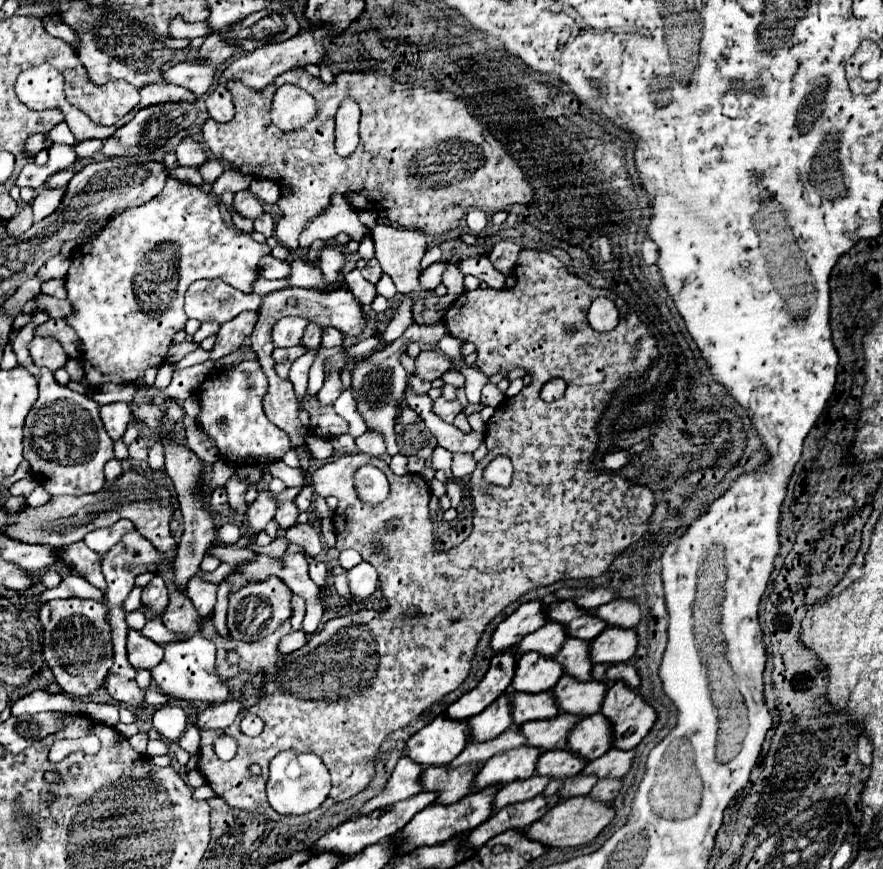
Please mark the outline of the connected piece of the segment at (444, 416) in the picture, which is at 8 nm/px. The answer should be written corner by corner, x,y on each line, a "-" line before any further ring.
437,398
433,410
435,410
435,414
437,414
441,420
445,420
445,422
453,422
453,418
463,410
463,406
459,404
459,400

